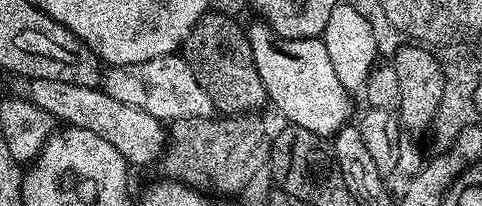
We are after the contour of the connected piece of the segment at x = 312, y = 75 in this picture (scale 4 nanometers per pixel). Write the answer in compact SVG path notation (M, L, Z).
M266 24L250 27L247 38L253 48L253 60L268 96L278 109L285 112L293 125L300 125L319 135L334 136L348 125L352 95L337 80L333 60L325 48L322 37L280 38Z

